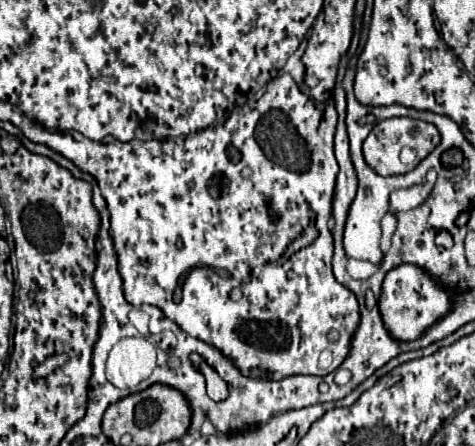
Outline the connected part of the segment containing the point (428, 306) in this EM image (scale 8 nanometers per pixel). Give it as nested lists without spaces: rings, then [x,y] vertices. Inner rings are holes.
[[[400,264],[386,274],[382,292],[378,298],[378,308],[390,336],[402,342],[418,340],[432,324],[440,322],[440,318],[452,312],[454,294],[458,294],[458,290],[446,288],[434,276],[430,276],[424,268],[414,266],[414,264]]]

